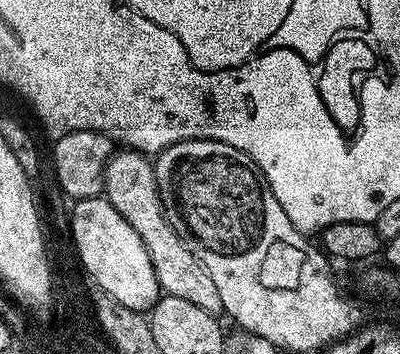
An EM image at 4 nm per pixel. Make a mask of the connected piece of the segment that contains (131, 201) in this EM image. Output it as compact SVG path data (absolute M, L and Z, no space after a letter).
M138 151L123 152L112 155L105 169L105 198L137 230L145 242L153 270L159 279L159 287L168 296L185 298L193 306L215 314L223 307L221 294L207 272L202 259L191 253L191 248L175 233L175 228L163 217L164 197L159 194L159 183L155 180L155 169L152 161Z

